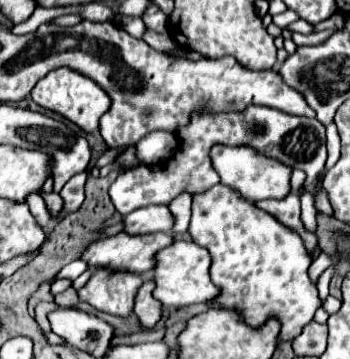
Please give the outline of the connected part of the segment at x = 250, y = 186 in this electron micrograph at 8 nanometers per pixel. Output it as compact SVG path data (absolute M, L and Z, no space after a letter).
M213 146L211 150L211 162L217 174L221 176L221 184L237 190L241 198L249 202L275 198L281 200L291 192L291 168L281 164L279 160L267 158L257 154L253 148L247 146Z

